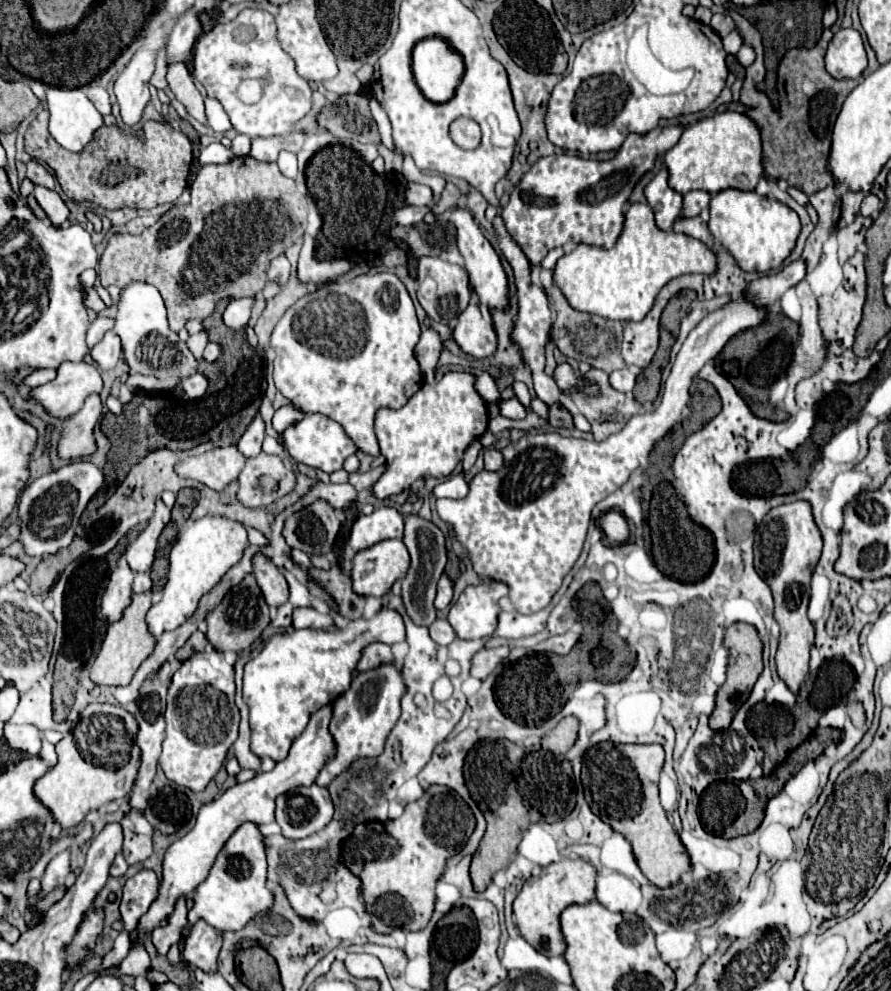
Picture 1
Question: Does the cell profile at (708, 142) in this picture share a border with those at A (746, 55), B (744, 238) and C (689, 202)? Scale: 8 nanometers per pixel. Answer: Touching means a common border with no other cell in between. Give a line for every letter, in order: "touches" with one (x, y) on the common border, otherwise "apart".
A: apart
B: touches (733, 188)
C: touches (698, 189)

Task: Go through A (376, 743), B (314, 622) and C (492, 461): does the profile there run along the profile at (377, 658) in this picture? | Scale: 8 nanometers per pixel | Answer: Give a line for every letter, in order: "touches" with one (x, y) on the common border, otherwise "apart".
A: touches (376, 667)
B: apart
C: apart

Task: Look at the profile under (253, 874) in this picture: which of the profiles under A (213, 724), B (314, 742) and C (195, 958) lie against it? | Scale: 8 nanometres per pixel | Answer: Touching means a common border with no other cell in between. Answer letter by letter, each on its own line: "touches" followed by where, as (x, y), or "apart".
A: apart
B: touches (221, 848)
C: touches (208, 924)

